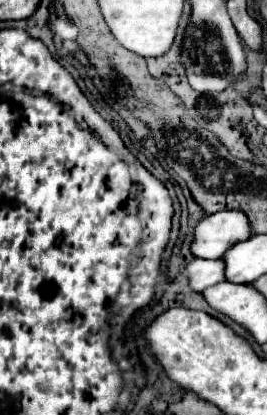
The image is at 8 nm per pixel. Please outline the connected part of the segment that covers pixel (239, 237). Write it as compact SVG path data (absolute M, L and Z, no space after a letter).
M219 211L203 217L191 239L191 253L199 259L221 259L223 253L237 241L245 241L251 235L249 219L241 211Z

